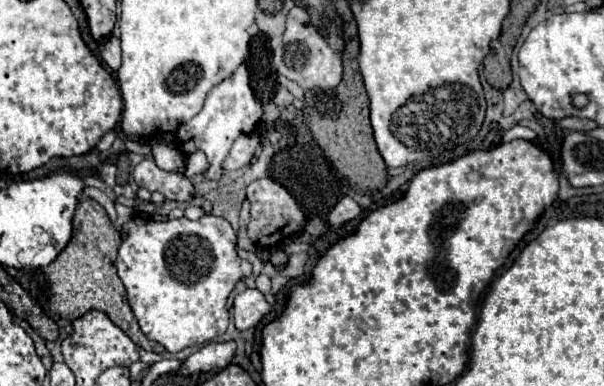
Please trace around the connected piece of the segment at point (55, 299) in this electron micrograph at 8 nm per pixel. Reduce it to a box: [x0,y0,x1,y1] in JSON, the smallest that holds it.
[29,199,155,351]

